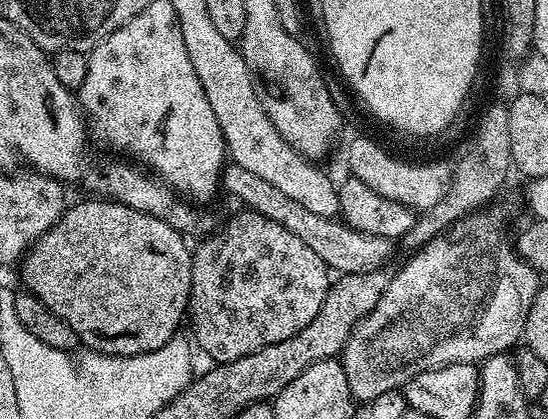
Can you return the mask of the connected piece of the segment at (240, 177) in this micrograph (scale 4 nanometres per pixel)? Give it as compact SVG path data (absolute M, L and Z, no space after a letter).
M235 163L224 167L221 186L225 192L227 190L243 202L241 204L244 207L257 211L267 219L276 220L283 228L300 237L313 252L317 253L317 256L320 256L321 260L325 261L328 269L336 273L364 274L367 271L380 270L393 254L395 244L392 239L373 236L372 233L353 229L341 220L320 216L317 212L302 207L297 200L290 199L285 192L279 191L261 176L254 175L253 172L246 171Z

